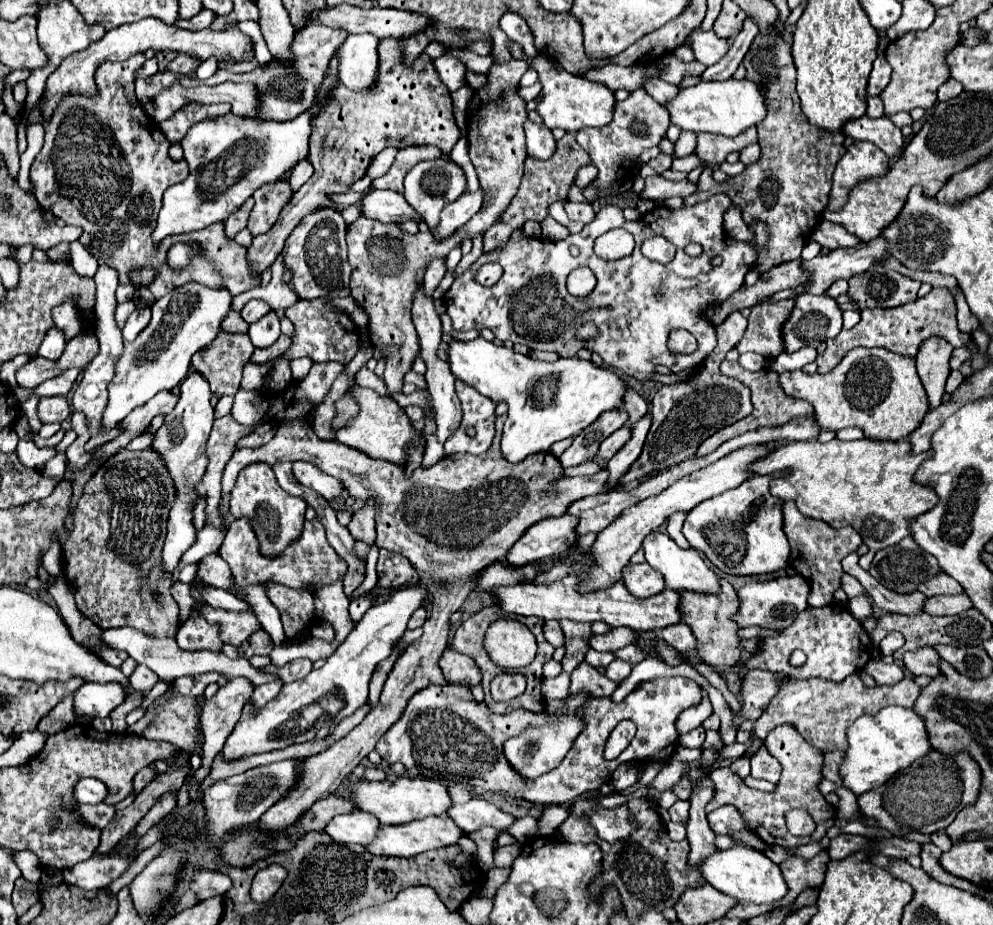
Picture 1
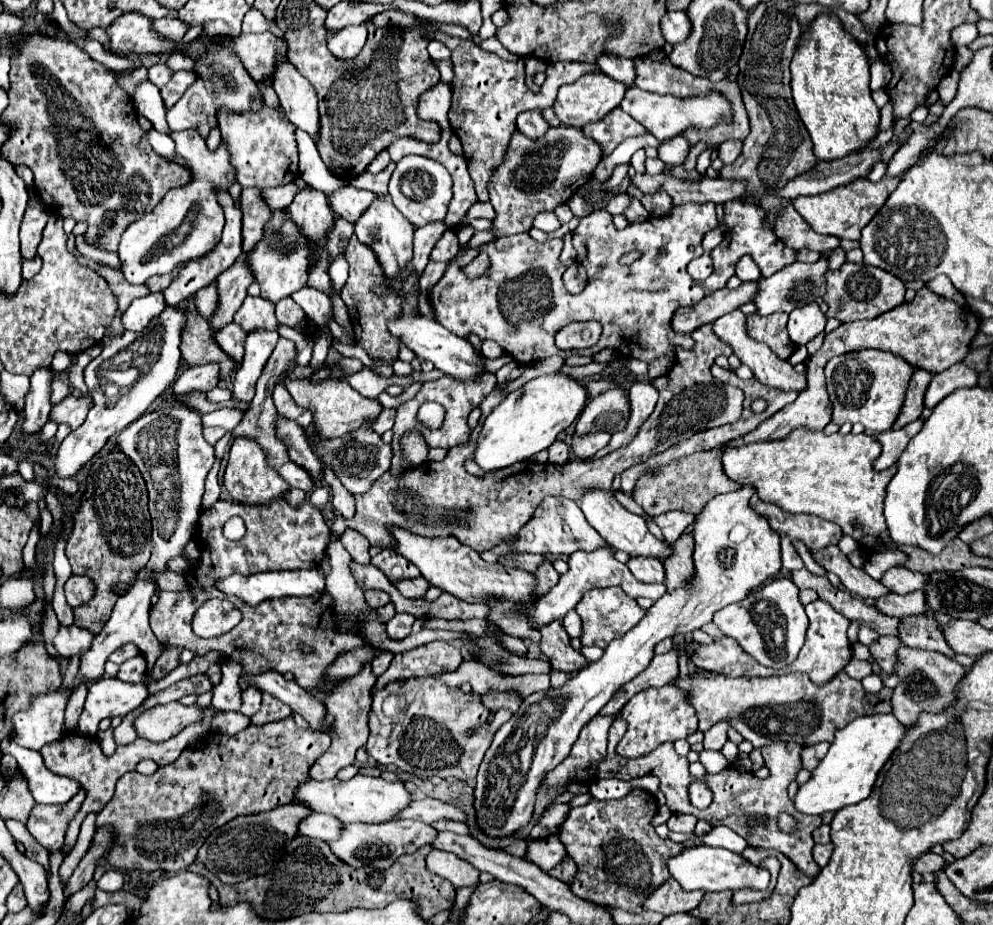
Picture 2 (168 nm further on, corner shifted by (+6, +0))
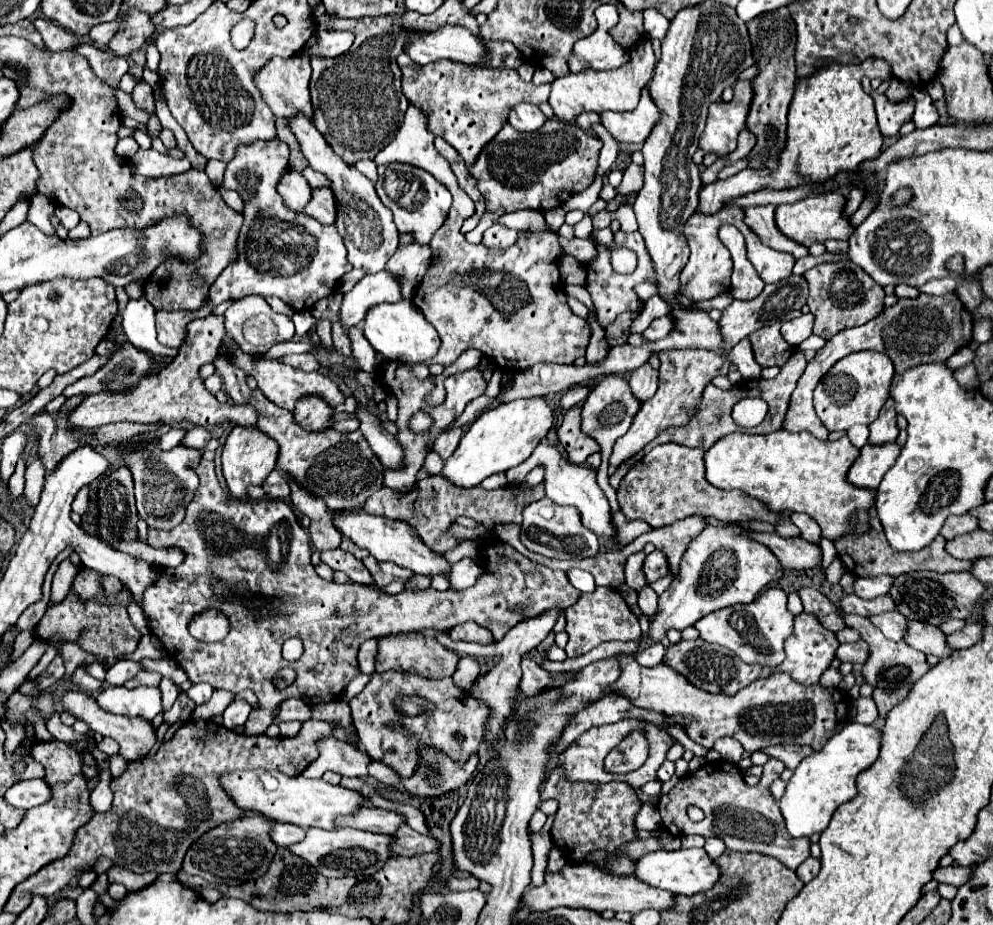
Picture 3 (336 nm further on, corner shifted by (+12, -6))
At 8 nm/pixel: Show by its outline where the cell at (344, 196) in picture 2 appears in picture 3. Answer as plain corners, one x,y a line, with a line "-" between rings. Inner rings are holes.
332,188
314,190
310,204
304,208
304,214
316,218
322,224
334,224
336,222
336,196

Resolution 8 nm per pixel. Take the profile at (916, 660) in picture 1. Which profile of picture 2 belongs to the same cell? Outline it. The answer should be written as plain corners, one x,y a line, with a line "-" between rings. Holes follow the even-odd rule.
880,636
874,644
870,644
870,654
872,658
878,662
878,666
886,672
892,674
894,672
894,664
896,664
896,650
902,644
898,642
896,636

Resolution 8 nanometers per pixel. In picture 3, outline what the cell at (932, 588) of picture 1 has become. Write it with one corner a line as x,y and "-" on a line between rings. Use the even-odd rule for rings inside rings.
880,576
880,578
856,578
854,582
854,592
856,596
860,598
866,598
866,600
874,600
878,596
884,596
890,592
894,584
894,578
892,576

